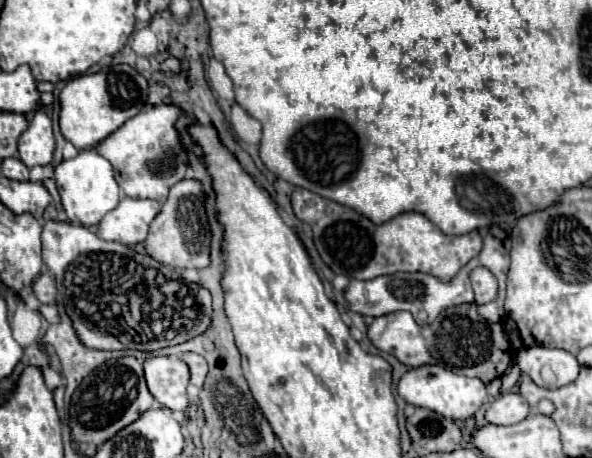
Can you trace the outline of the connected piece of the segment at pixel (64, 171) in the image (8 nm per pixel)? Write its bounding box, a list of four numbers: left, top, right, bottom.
[56,150,122,226]

